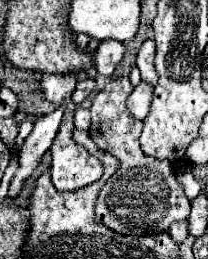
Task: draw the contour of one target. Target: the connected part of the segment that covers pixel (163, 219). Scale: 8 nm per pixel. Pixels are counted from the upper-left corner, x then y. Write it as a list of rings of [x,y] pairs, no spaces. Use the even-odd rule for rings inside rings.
[[[119,77],[115,81],[107,83],[107,87],[95,95],[95,99],[91,103],[89,135],[95,141],[95,145],[101,147],[101,151],[113,155],[119,161],[115,175],[109,177],[99,191],[99,197],[95,201],[95,219],[99,223],[103,223],[105,227],[113,229],[115,233],[141,237],[145,233],[165,233],[173,221],[185,221],[191,211],[191,201],[185,197],[183,189],[179,187],[179,183],[175,179],[175,167],[169,165],[169,159],[155,159],[141,151],[141,147],[139,147],[141,121],[135,119],[133,115],[129,115],[129,111],[125,107],[125,99],[131,91],[133,91],[133,85],[129,83],[129,77]]]

